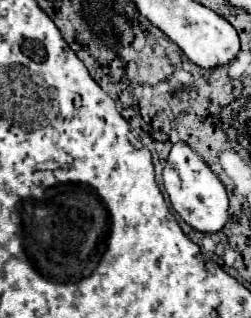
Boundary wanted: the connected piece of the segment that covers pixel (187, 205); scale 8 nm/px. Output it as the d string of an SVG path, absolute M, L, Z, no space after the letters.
M176 143L168 155L164 167L164 189L170 197L174 211L194 229L202 233L216 233L228 221L228 195L220 179L210 167L184 143Z

